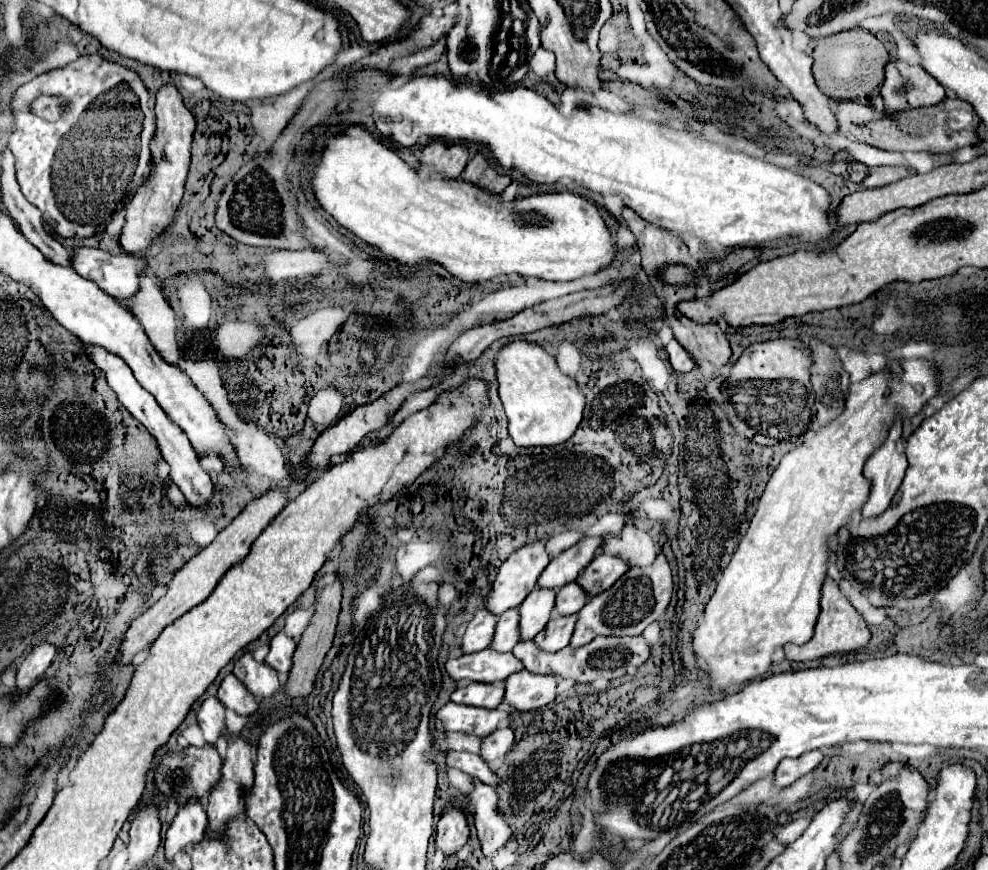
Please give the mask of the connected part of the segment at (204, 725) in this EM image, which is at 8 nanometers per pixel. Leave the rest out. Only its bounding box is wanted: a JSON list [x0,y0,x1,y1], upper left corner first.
[197,698,225,746]

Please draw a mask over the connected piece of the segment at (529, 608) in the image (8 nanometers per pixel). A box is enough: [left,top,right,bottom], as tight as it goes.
[519,588,555,640]

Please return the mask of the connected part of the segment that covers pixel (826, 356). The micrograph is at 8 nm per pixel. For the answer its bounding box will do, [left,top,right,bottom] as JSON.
[805,342,849,426]

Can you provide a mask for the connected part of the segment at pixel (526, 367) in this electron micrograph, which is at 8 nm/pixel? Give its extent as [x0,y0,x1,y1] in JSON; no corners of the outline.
[495,340,585,446]

